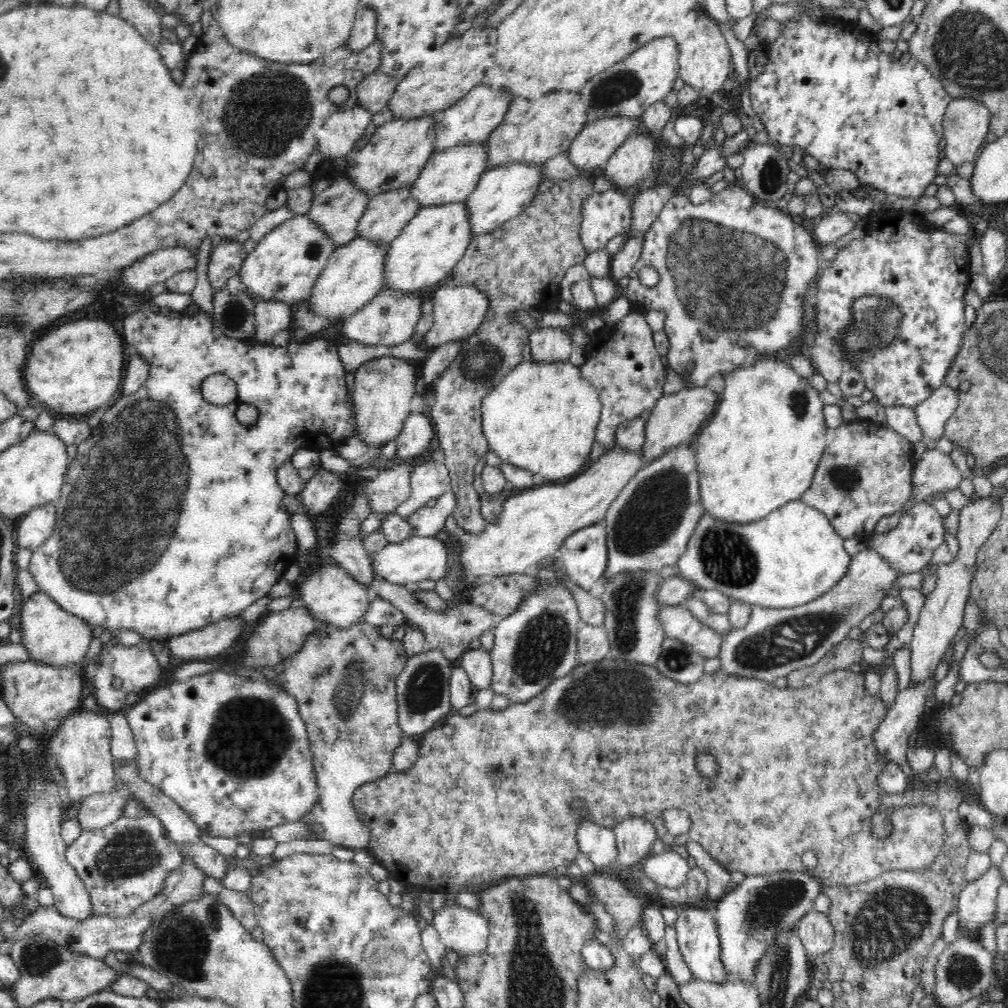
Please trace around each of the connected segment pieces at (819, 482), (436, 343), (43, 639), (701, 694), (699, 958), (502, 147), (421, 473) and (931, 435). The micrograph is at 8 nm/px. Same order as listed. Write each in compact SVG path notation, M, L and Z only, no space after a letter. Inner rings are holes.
M857 420L842 424L838 428L827 428L825 437L828 439L828 448L819 461L809 490L803 495L804 502L828 517L835 531L843 539L874 532L878 520L902 510L910 498L910 492L913 491L912 442L890 426Z
M439 285L428 296L434 302L434 312L430 330L424 334L423 346L432 349L442 347L447 343L458 343L468 339L478 328L478 324L484 320L488 308L487 297L481 291L478 291L478 288L474 287L454 285L449 288Z
M42 591L33 593L28 600L24 601L20 611L20 624L22 642L29 652L29 658L51 665L77 667L86 656L88 646L93 639L93 627L88 621L74 613L66 612L66 609L60 607Z
M606 656L599 661L578 663L569 673L567 673L566 676L551 682L542 692L540 692L540 694L534 696L534 698L527 703L511 703L506 710L502 711L480 709L476 713L473 713L472 716L468 717L460 715L447 717L434 729L426 732L426 735L419 744L419 756L416 758L415 763L411 765L410 768L402 772L394 770L378 781L364 784L361 788L356 790L356 793L353 796L351 807L358 815L360 822L364 822L364 824L370 828L370 842L368 842L368 851L370 852L370 855L376 859L376 862L380 863L388 870L390 877L394 877L396 880L403 882L405 886L418 886L420 889L422 889L422 891L426 891L431 894L444 887L472 887L477 886L478 884L493 882L493 880L498 880L501 878L509 878L513 876L523 877L525 875L542 875L546 874L546 872L550 872L550 870L552 870L552 868L556 868L556 866L562 866L562 864L564 864L564 866L568 866L581 855L579 851L579 845L577 844L577 830L584 822L599 824L599 826L613 829L617 824L622 822L622 819L628 817L644 817L654 825L655 829L657 829L657 836L660 838L660 840L662 840L662 843L664 843L666 847L671 848L675 846L674 836L672 836L672 834L666 830L662 814L664 814L665 810L672 808L678 808L678 810L684 810L690 814L691 828L688 832L687 840L694 840L698 842L698 844L702 846L702 849L705 852L708 852L708 855L710 855L714 861L717 861L718 864L721 864L730 872L738 871L744 875L764 876L766 874L774 874L774 872L780 872L784 870L798 871L809 873L810 875L818 878L828 878L828 880L831 880L834 883L846 886L850 886L851 884L862 881L870 881L872 878L882 874L882 872L919 872L921 868L932 864L934 862L934 856L938 856L938 852L941 852L942 844L945 843L943 818L934 807L927 806L926 804L911 804L908 802L907 804L904 804L902 808L898 808L898 810L894 810L894 812L890 814L892 815L892 834L890 834L890 836L886 836L886 838L876 838L871 833L871 816L878 808L876 800L879 800L880 797L878 778L879 775L884 772L886 764L888 764L885 754L882 754L881 750L877 749L875 735L877 729L881 727L881 723L885 720L886 713L889 712L891 703L882 700L880 694L870 695L864 686L864 678L864 671L856 673L850 671L849 669L839 669L836 671L832 670L830 673L827 673L820 680L818 680L817 683L811 684L810 687L790 688L787 686L785 688L777 688L776 685L774 685L774 682L753 679L750 677L741 677L740 675L727 673L720 668L711 674L703 673L703 675L700 677L700 680L697 680L694 683L682 684L678 681L661 675L655 665L626 661L624 658L610 658L609 656ZM703 753L708 753L712 755L714 759L716 759L715 761L719 766L716 778L704 778L703 775L698 771L698 767L696 767L696 760L697 757ZM806 852L812 852L812 854L816 856L816 864L814 864L814 868L807 868L806 864L802 863L802 856L804 856Z
M692 905L678 912L675 922L675 931L678 939L678 947L682 957L690 967L693 978L707 983L724 983L729 980L729 971L725 967L721 955L721 937L718 936L717 921L714 919L712 906L705 908L693 908Z
M550 88L542 98L528 98L524 102L512 102L502 124L490 133L485 141L489 147L489 168L504 164L507 161L542 162L560 153L566 153L576 135L586 123L585 101L580 98L580 88Z
M432 460L427 461L420 466L416 466L411 471L410 477L410 494L409 497L398 506L397 510L394 512L402 518L415 516L417 513L420 513L425 509L426 502L428 500L437 500L439 496L442 496L444 492L451 491L451 482L449 479L450 473L448 467L445 465L444 461L441 460Z
M943 383L925 401L913 408L927 443L933 445L936 440L942 438L946 421L955 411L956 404L956 391Z

